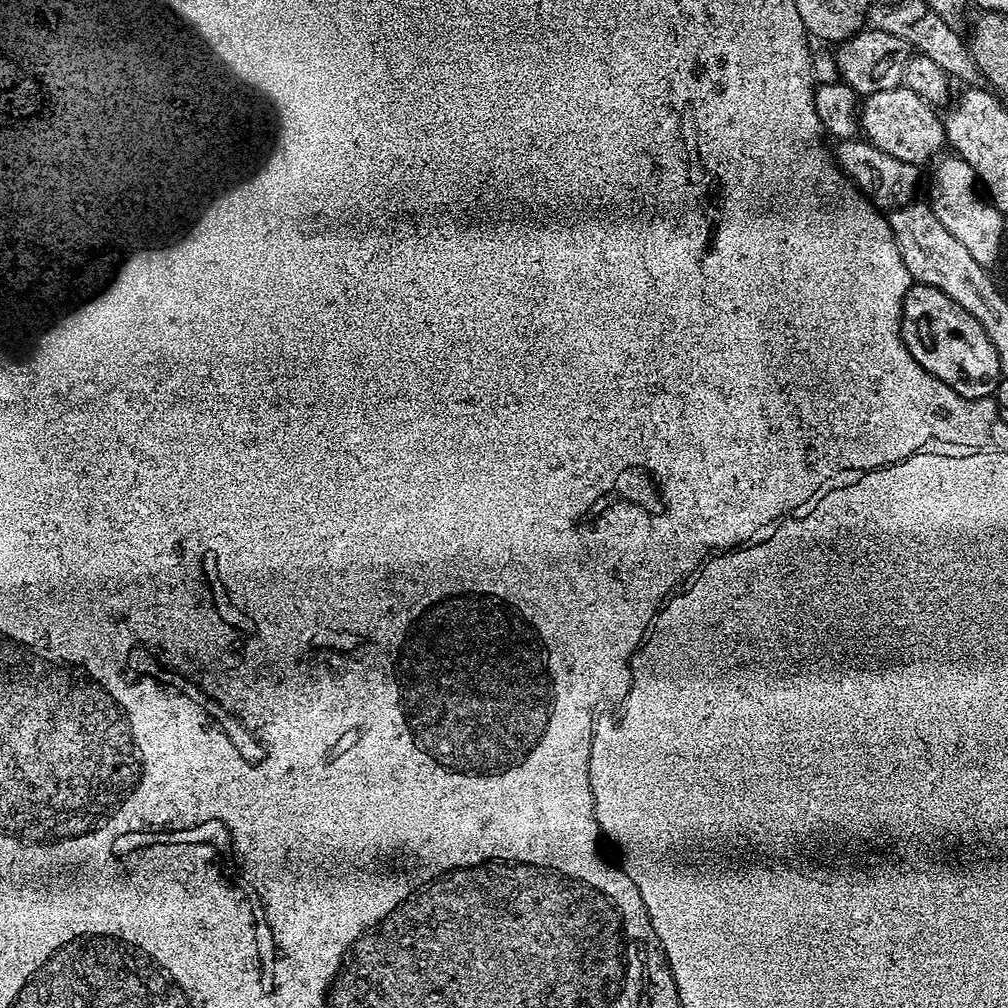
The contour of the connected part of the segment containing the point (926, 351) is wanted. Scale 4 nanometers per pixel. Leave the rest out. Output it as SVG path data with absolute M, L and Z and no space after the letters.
M915 282L911 284L902 302L900 333L914 362L918 362L922 370L934 374L934 378L946 382L954 394L967 400L986 400L1000 385L1002 373L994 342L990 342L978 318L962 310L962 306L942 294L942 290Z

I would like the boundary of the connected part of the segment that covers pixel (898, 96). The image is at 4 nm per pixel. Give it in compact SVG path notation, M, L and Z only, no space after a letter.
M901 86L894 90L878 90L863 97L858 108L858 128L863 139L890 154L890 158L920 166L931 152L943 153L943 148L946 148L944 121L938 112L936 116L936 112L933 105L918 98L918 94L909 88Z

